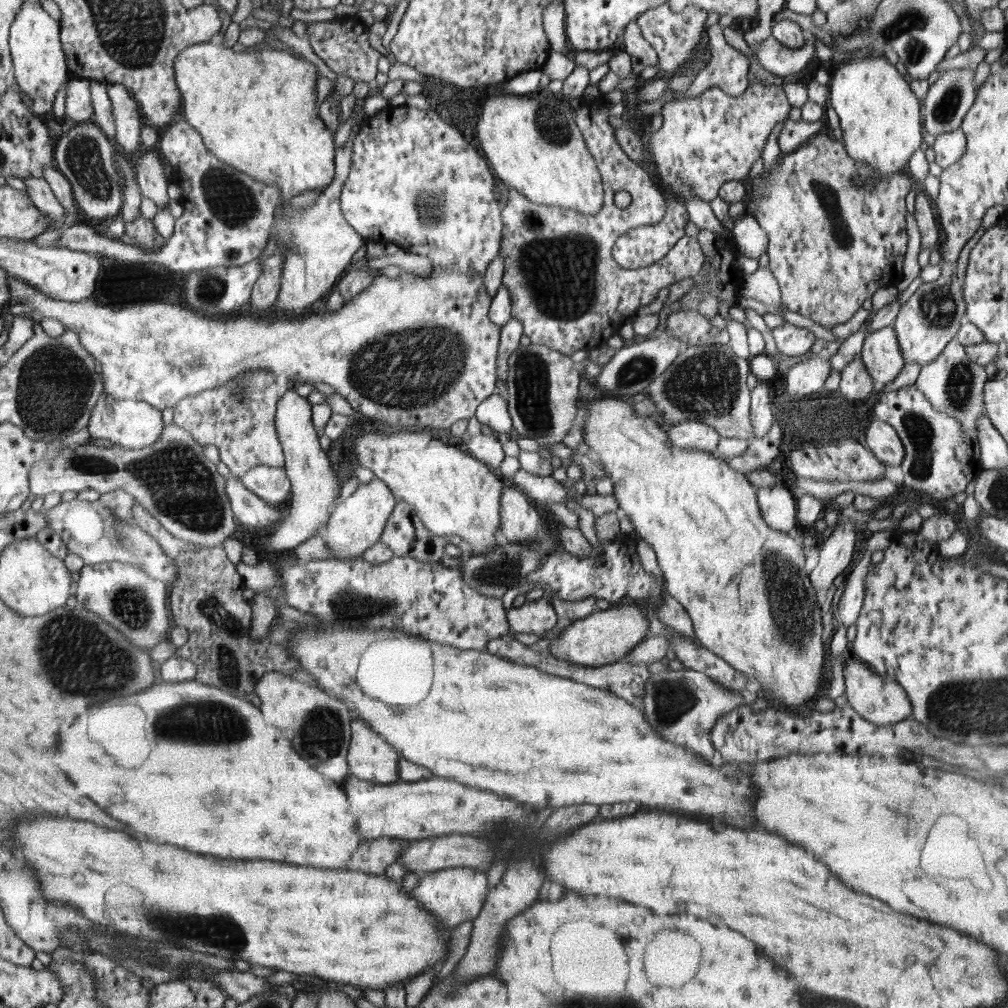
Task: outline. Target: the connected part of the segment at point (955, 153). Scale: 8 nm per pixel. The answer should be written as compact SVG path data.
M961 127L930 138L930 142L935 152L935 162L943 169L958 162L967 145L966 135Z

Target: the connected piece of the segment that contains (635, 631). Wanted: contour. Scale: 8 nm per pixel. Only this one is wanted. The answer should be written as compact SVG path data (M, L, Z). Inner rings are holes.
M613 604L604 611L594 610L588 616L568 623L557 638L552 639L550 655L572 664L600 667L625 660L640 640L646 638L649 627L647 607L638 604Z

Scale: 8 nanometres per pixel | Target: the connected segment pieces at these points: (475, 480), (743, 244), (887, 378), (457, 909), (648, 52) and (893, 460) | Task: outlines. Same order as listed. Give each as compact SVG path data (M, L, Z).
M401 430L396 432L365 431L356 436L353 446L354 456L358 457L358 465L369 468L374 476L389 486L398 500L404 500L413 506L417 516L426 528L438 536L460 537L468 542L474 554L488 554L496 548L496 532L500 528L501 509L498 500L502 496L502 482L473 455L464 454L462 449L454 448L454 444L446 446L442 440L434 440L430 432L418 430L414 432Z
M744 214L734 222L731 236L736 250L744 257L760 259L767 252L768 236L759 225L754 215Z
M893 325L870 331L864 337L860 360L873 379L876 390L896 378L905 363Z
M472 867L440 869L420 875L420 882L410 893L422 907L426 907L438 919L440 924L448 928L454 928L466 921L473 921L479 915L489 894L486 872Z
M636 22L630 23L630 26L625 30L624 50L627 54L630 54L632 73L634 73L634 76L639 76L648 66L659 64L659 58L656 50L641 34L641 28Z
M874 418L866 428L866 444L885 465L898 466L906 454L900 436L887 422Z

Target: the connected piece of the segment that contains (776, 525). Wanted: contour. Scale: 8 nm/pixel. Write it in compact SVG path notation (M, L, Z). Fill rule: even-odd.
M786 485L760 488L758 502L765 522L774 530L788 532L798 525L796 501Z

